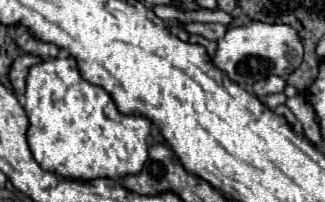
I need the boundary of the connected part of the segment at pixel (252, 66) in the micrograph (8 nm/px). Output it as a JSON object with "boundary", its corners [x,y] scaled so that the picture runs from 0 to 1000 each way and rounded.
{"boundary":[[[775,104],[769,124],[738,124],[738,134],[708,134],[695,173],[671,203],[665,262],[652,282],[652,312],[689,351],[708,401],[720,401],[738,431],[769,431],[775,411],[831,381],[831,371],[862,371],[880,381],[905,342],[923,332],[929,312],[929,213],[911,173],[911,153],[886,124],[825,124],[800,104]]]}

